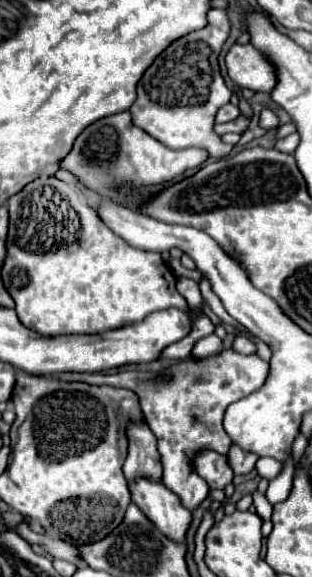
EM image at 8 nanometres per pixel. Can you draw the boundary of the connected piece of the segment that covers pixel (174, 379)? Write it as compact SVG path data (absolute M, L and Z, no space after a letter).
M224 349L222 353L206 357L206 359L182 361L162 373L168 375L168 379L162 383L148 383L148 379L154 377L154 373L136 373L136 371L114 373L114 375L56 373L50 377L60 379L60 381L82 381L90 385L111 385L136 391L140 397L144 419L158 439L158 451L162 455L162 465L164 465L162 483L174 495L178 495L180 503L188 511L196 511L200 503L208 497L210 489L206 481L200 479L190 467L192 453L198 449L214 449L226 455L230 451L232 441L222 427L222 415L230 403L250 395L252 391L258 389L258 385L266 381L268 363L262 361L258 355L242 355L232 349Z

